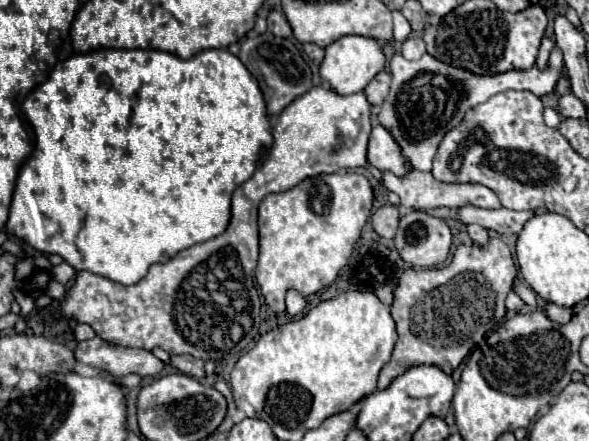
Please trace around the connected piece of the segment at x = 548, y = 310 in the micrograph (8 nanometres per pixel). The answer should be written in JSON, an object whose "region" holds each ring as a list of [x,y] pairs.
{"region":[[[546,303],[544,313],[548,315],[548,319],[552,319],[560,325],[564,325],[572,319],[572,309],[566,309],[566,307],[560,307],[560,305],[554,305],[554,303]]]}

